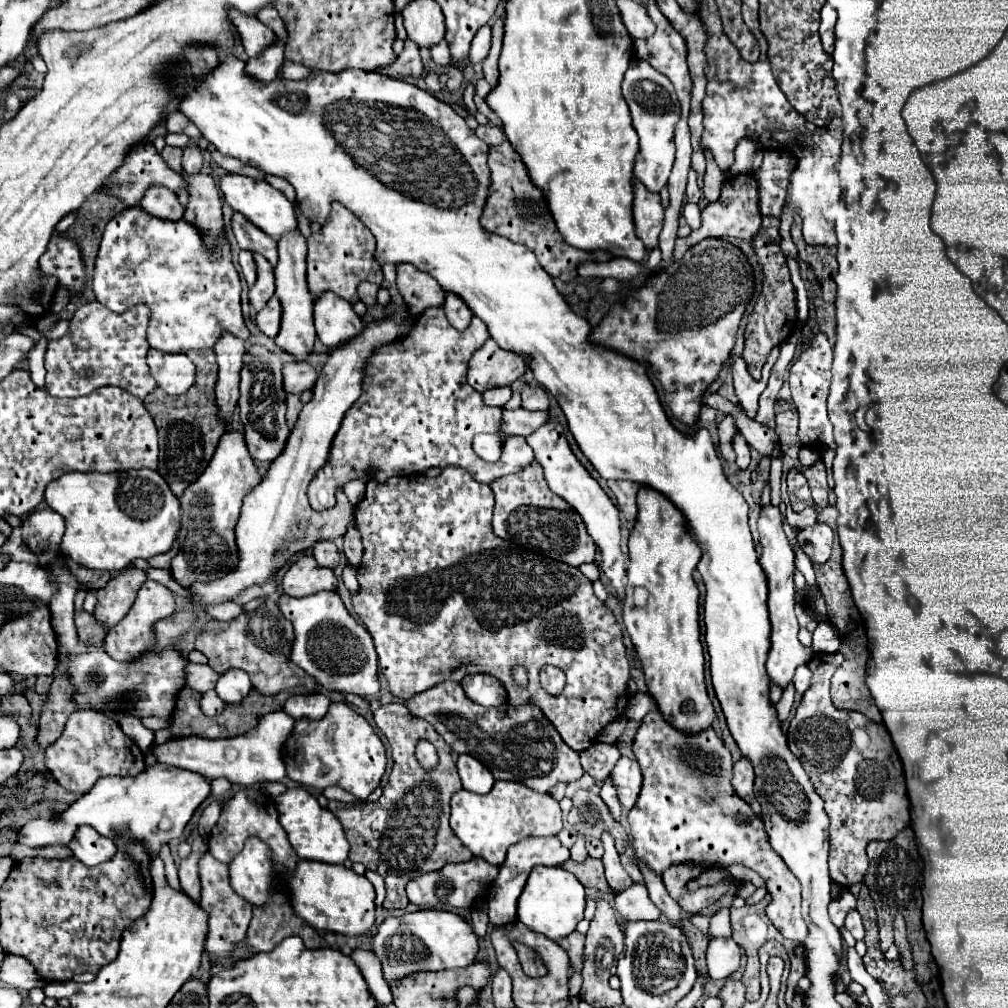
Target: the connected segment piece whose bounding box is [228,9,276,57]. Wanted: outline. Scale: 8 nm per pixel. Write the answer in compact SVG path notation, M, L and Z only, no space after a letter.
M230 9L228 13L230 13L228 15L230 21L234 23L234 27L242 39L242 45L244 45L244 51L248 57L256 57L262 49L266 49L266 45L272 45L276 41L274 31L268 29L266 25L262 25L256 17L240 13L238 9Z

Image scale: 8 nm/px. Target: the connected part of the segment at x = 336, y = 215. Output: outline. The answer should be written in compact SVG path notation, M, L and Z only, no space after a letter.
M334 203L332 213L328 215L326 223L322 225L320 233L312 233L308 237L308 289L310 295L316 299L326 291L338 293L348 303L358 301L358 285L362 281L370 283L382 283L384 273L382 265L374 259L376 251L376 239L366 229L366 225L360 223L354 213L350 213L344 205Z

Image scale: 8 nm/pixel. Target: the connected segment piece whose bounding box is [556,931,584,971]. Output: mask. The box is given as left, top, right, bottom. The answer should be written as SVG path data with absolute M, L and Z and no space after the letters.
M574 931L570 933L568 937L562 937L556 941L570 957L570 967L574 971L580 971L582 969L582 951L584 951L584 935Z

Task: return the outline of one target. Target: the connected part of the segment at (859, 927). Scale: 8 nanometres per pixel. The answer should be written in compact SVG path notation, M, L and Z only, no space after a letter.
M850 911L844 925L846 925L848 931L854 935L856 941L862 941L862 939L864 939L864 925L862 925L862 919L860 919L860 913L858 913L858 911Z

